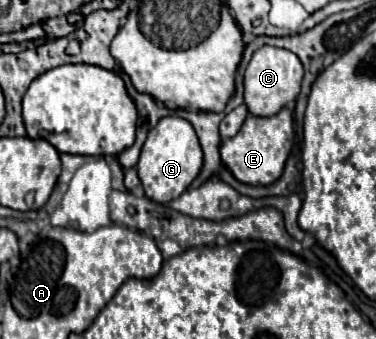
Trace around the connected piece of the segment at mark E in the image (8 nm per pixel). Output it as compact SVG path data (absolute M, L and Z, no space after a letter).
M284 107L278 115L272 117L254 117L250 115L238 135L226 139L220 147L222 161L232 171L232 175L248 185L270 185L274 183L282 171L284 163L292 151L292 139L294 139L294 127L292 127L292 111Z

